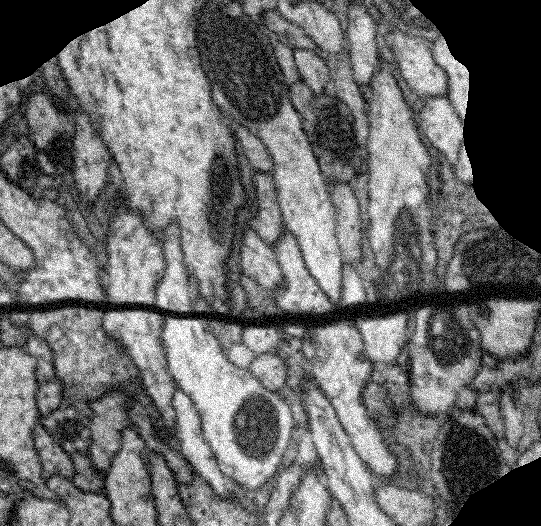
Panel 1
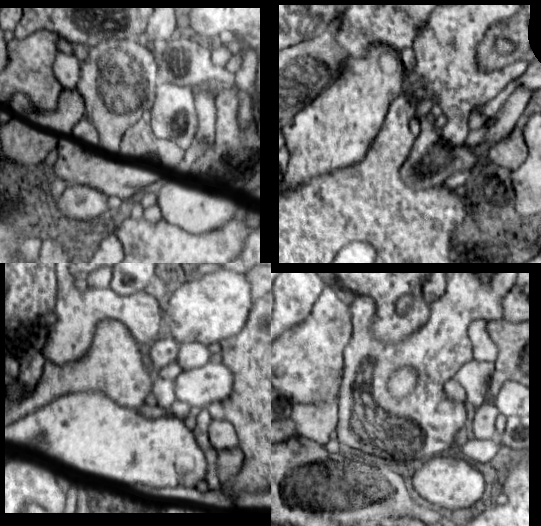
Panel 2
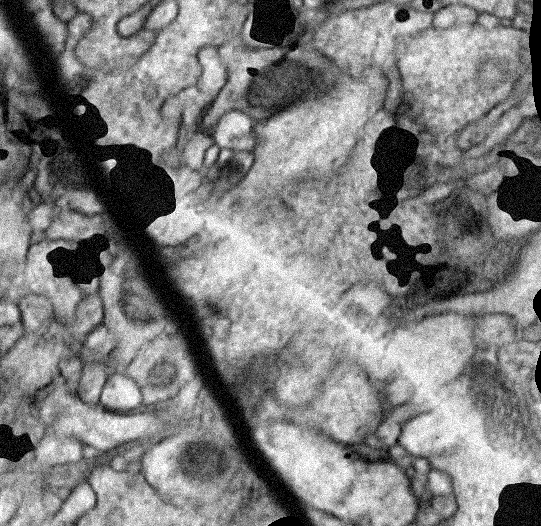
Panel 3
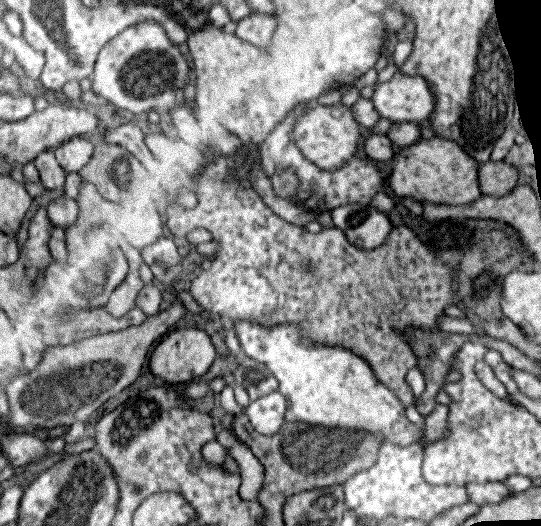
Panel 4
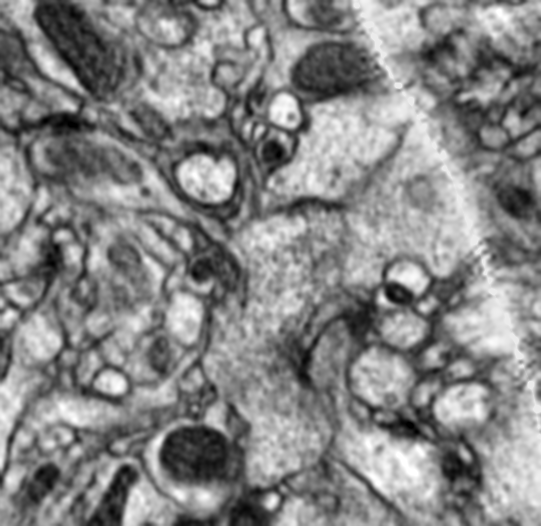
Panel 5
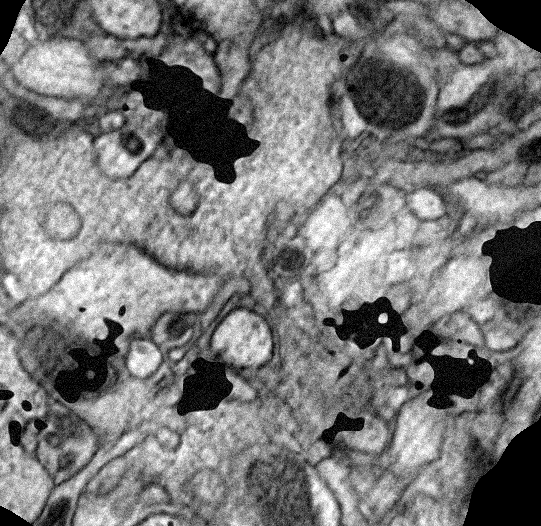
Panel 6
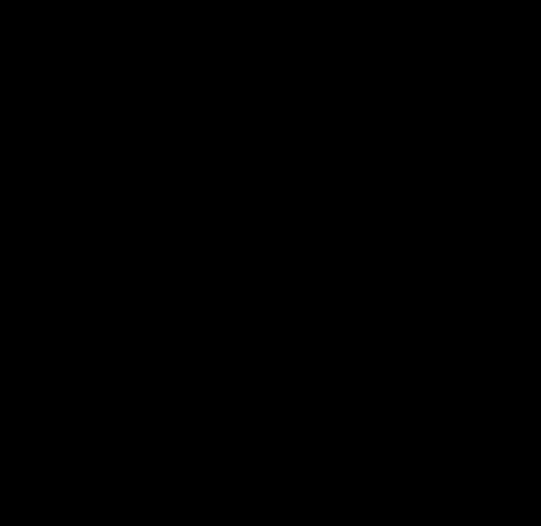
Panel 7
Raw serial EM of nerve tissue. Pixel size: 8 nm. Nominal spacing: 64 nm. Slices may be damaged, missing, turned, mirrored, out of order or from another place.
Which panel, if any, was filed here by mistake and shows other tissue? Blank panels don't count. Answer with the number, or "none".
1

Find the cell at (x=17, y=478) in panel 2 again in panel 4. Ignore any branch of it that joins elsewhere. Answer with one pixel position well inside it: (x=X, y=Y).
(x=191, y=3)

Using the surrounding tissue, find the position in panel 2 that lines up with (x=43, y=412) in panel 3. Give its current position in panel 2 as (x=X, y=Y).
(x=57, y=174)

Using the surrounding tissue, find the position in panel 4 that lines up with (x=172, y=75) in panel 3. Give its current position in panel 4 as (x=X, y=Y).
(x=213, y=480)

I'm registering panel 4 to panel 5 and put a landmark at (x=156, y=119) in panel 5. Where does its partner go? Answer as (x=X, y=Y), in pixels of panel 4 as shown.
(x=140, y=420)

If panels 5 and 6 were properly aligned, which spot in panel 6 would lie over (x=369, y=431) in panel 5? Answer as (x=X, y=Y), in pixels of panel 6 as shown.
(x=224, y=38)

